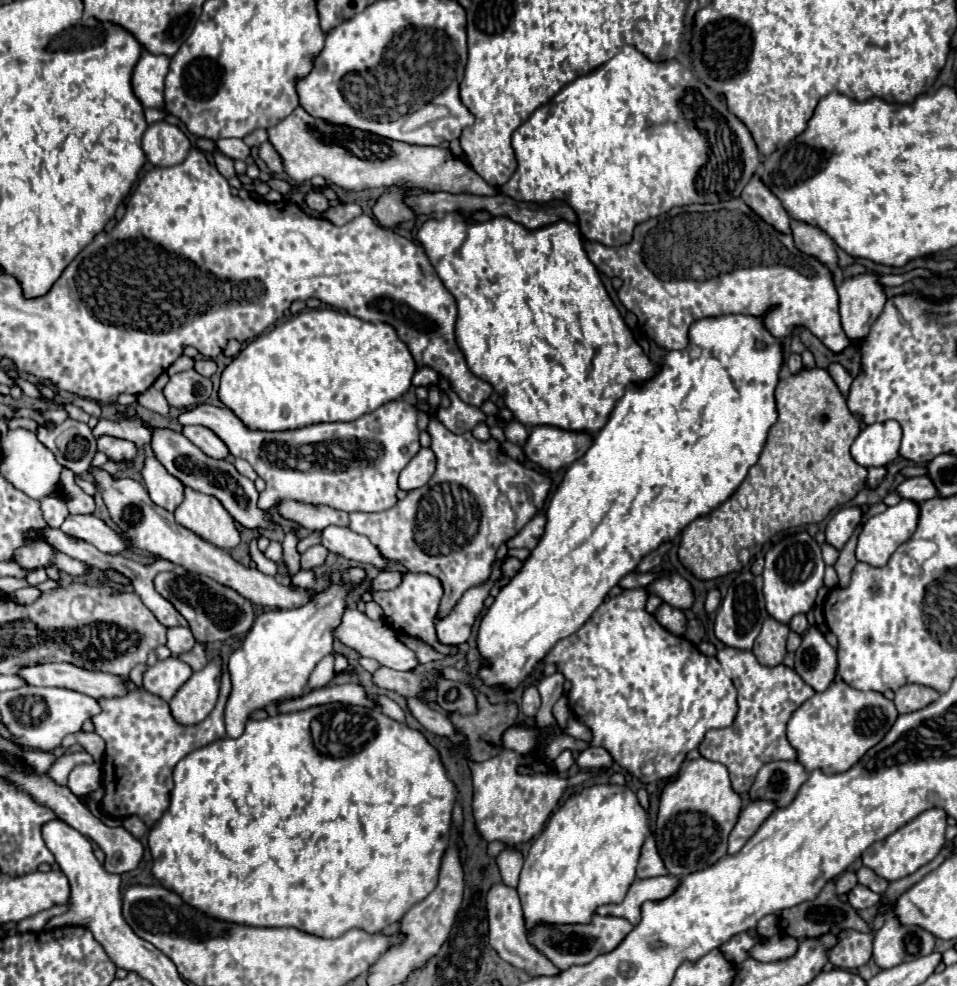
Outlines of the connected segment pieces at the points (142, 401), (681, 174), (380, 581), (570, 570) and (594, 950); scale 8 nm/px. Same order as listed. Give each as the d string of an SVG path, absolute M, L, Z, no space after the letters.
M153 386L148 388L146 392L138 395L137 402L140 406L144 406L144 408L148 408L148 410L152 410L152 412L163 416L166 416L168 410L170 410L170 406L168 406L163 392L156 390Z
M624 46L620 54L616 54L614 58L610 58L608 62L604 62L602 66L598 66L596 70L576 78L574 82L570 82L568 86L564 86L552 100L548 100L544 106L536 108L530 118L526 122L522 122L514 134L512 134L512 146L516 150L516 160L518 160L518 168L512 174L512 178L498 188L498 192L520 200L520 202L536 202L536 204L544 204L550 200L564 200L572 206L572 210L578 216L580 222L580 230L584 234L586 240L594 240L600 242L604 246L622 246L626 242L632 240L632 232L634 226L660 216L664 212L668 212L674 206L688 206L688 204L714 204L714 202L724 202L724 200L732 200L738 198L744 190L744 186L748 184L748 180L754 176L754 172L760 166L760 158L758 158L758 148L752 140L752 134L748 132L748 128L728 110L728 106L702 82L698 80L692 70L684 64L680 64L678 60L668 60L668 62L652 62L648 60L644 54L640 54L636 48L632 46Z
M380 572L372 580L372 586L374 586L374 590L392 590L392 588L400 586L402 576L404 576L402 572Z
M730 314L730 316L696 320L688 330L688 346L682 352L668 352L662 358L660 370L658 370L658 374L654 378L650 378L650 380L646 380L642 384L628 384L626 394L618 400L618 404L612 410L606 426L594 436L594 442L592 442L590 450L568 468L568 472L564 474L562 484L554 492L554 496L550 500L550 506L546 510L548 522L546 522L546 530L544 530L544 536L542 536L540 544L532 550L532 556L524 562L524 568L500 590L494 604L490 606L490 610L486 612L486 616L480 622L478 650L490 662L490 666L480 670L480 678L482 678L484 684L488 684L488 686L500 684L504 688L516 688L518 684L522 684L530 676L534 666L546 656L546 652L558 640L574 634L592 616L592 612L604 602L606 594L626 574L630 574L640 564L640 558L644 558L646 554L656 550L662 542L672 540L692 520L696 520L698 516L706 516L708 512L718 508L724 500L728 500L728 496L732 496L732 492L746 478L750 466L758 462L760 452L762 452L764 442L766 442L766 436L768 436L768 430L778 418L778 412L774 410L776 408L774 388L778 384L780 366L782 366L782 342L768 332L768 328L764 326L762 316Z
M594 914L588 924L534 924L530 930L526 930L528 942L544 954L558 970L572 968L572 966L584 966L590 964L596 956L604 952L612 952L628 936L628 932L634 926L624 920L624 918L614 918L614 916L598 916Z

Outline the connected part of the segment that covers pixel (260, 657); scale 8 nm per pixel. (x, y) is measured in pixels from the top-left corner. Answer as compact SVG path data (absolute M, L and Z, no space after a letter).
M346 568L338 584L316 592L308 604L292 610L268 610L254 620L242 646L230 656L228 670L232 678L232 694L226 704L226 734L236 738L244 732L248 714L278 700L304 694L306 682L314 666L332 652L334 630L340 626L342 614L348 608L348 594L366 582L364 568Z

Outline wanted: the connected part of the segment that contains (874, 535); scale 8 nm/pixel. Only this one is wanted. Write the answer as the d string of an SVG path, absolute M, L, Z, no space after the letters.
M900 500L896 506L868 518L858 538L856 560L870 566L884 566L892 552L906 542L918 526L920 506L914 500Z

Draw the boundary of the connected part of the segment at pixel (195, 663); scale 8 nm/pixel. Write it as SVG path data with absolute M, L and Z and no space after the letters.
M196 644L194 648L192 648L192 652L184 652L184 654L180 654L178 656L182 662L186 662L186 664L190 664L190 668L196 672L196 670L202 670L204 666L206 666L206 654L204 654L204 646L202 644Z

